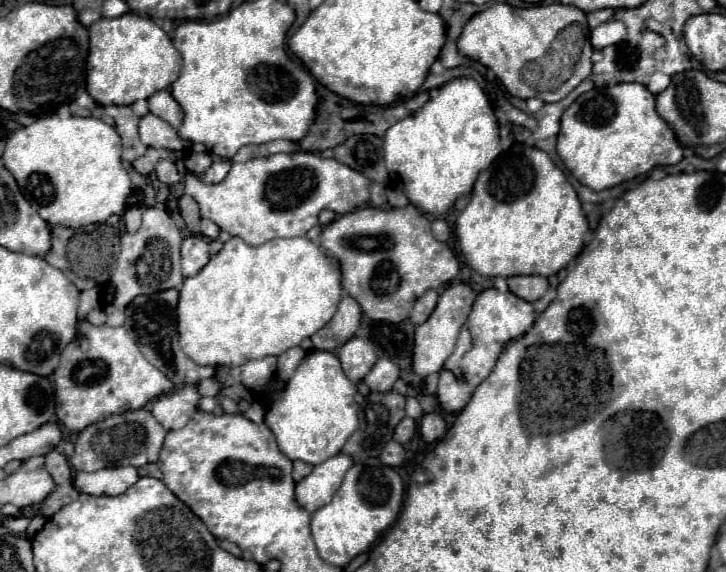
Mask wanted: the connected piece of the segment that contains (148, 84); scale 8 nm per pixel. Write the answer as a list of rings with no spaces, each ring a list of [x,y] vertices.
[[[127,12],[117,18],[101,18],[89,26],[91,32],[91,44],[89,44],[89,60],[87,60],[87,90],[91,98],[101,104],[117,104],[117,106],[129,106],[135,100],[149,98],[151,94],[171,86],[175,78],[181,72],[181,54],[175,50],[171,38],[163,32],[161,26],[157,26],[151,18]]]

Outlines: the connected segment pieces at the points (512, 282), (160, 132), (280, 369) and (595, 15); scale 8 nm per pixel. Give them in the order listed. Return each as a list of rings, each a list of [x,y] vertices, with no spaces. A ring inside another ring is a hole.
[[[511,276],[511,278],[507,278],[507,284],[515,296],[519,296],[527,302],[539,300],[541,296],[545,296],[545,292],[549,288],[547,278],[543,278],[543,276]]]
[[[147,114],[139,122],[139,138],[145,146],[165,148],[165,150],[185,150],[193,144],[183,140],[177,130],[155,114]]]
[[[297,346],[297,348],[289,348],[287,352],[279,354],[279,356],[277,356],[277,376],[279,376],[281,380],[291,378],[295,366],[301,362],[303,356],[305,356],[305,352],[303,352],[299,346]]]
[[[603,8],[603,10],[595,10],[595,12],[589,12],[587,14],[587,20],[589,20],[589,28],[597,28],[599,24],[603,24],[603,22],[607,22],[607,20],[611,20],[613,18],[613,10],[609,10],[609,8]]]

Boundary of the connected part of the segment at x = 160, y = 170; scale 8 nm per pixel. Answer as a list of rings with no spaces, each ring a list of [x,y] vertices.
[[[169,158],[157,162],[157,166],[155,166],[155,174],[157,174],[157,178],[159,178],[163,184],[167,184],[167,186],[173,186],[173,184],[179,182],[177,168],[175,168],[175,164],[173,164]]]

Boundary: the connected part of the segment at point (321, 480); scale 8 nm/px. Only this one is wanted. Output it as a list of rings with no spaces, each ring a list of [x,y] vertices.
[[[343,452],[325,460],[323,464],[317,464],[313,472],[297,484],[295,488],[297,502],[305,510],[315,512],[317,508],[321,508],[331,500],[335,490],[343,484],[343,478],[351,466],[353,466],[351,456]]]

